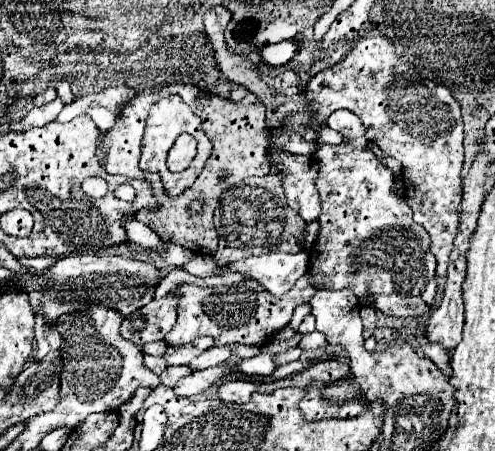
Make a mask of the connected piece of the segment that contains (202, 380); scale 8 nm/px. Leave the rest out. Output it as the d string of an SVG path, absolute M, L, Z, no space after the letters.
M221 363L217 367L203 369L203 371L195 371L195 373L191 373L191 375L187 375L187 377L177 381L175 393L181 395L181 397L199 395L205 389L209 389L211 385L215 385L221 377L227 377L227 375L231 375L231 373L229 373L229 367L225 363Z

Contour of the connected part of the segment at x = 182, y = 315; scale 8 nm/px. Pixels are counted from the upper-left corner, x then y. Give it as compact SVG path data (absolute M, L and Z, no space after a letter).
M247 279L245 285L238 284L236 287L218 286L214 289L181 284L175 291L181 295L181 301L177 307L179 315L173 329L165 335L165 341L171 347L187 345L199 337L213 337L215 345L243 343L251 347L261 347L279 329L289 325L295 307L301 303L309 303L309 299L315 295L317 289L313 289L311 279L309 281L297 279L293 289L289 289L281 297L275 297L275 295L269 295L269 291L265 291L265 287L261 287L257 281Z

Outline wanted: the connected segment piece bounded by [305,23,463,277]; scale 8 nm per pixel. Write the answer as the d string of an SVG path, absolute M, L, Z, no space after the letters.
M371 23L341 63L309 81L305 95L313 103L313 119L325 123L333 111L349 109L363 121L365 137L379 145L385 155L401 161L413 219L429 233L431 253L447 277L449 253L459 225L463 169L463 117L451 91L441 83L421 79L395 53L395 45L377 29L377 23Z

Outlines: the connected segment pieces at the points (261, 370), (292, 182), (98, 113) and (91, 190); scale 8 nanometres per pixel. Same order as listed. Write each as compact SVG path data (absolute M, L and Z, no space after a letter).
M261 353L257 357L251 357L251 359L243 359L239 363L239 371L243 375L261 375L261 377L267 377L267 375L273 375L275 371L275 355L273 353Z
M269 151L269 161L281 167L283 191L287 203L293 211L297 211L305 221L313 221L319 217L321 203L315 187L317 179L317 161L313 157L297 157L285 151Z
M95 105L95 107L89 107L87 113L93 117L93 121L97 123L97 127L101 131L109 131L109 127L113 127L113 121L115 121L115 113L111 113L109 109L101 107L101 105Z
M85 179L85 183L81 187L83 187L83 193L91 199L99 199L107 193L105 179Z

